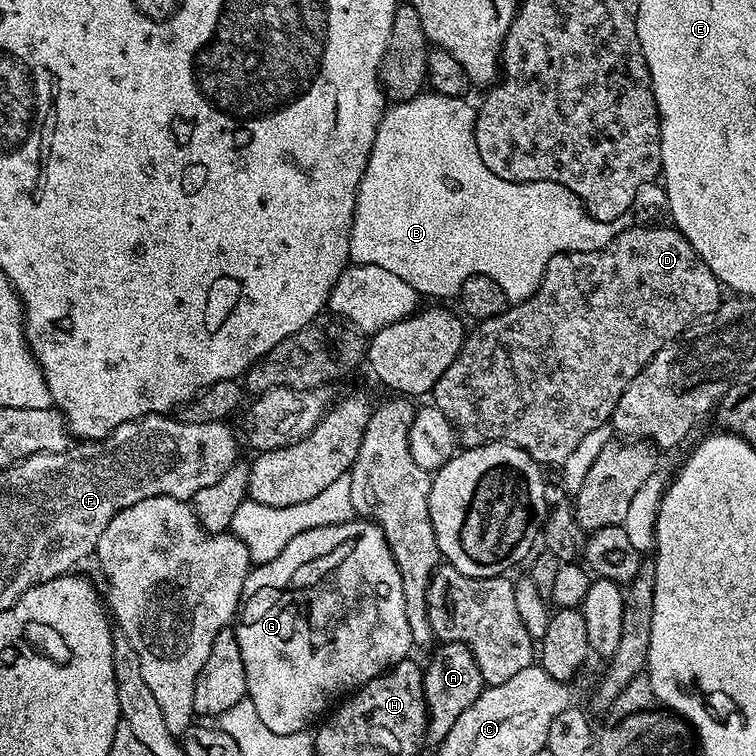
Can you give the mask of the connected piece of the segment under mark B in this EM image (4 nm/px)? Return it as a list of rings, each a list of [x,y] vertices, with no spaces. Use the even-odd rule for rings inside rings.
[[[425,90],[413,100],[402,100],[393,103],[385,111],[378,126],[378,134],[374,138],[374,146],[370,150],[370,158],[366,170],[362,174],[362,182],[356,191],[356,209],[352,215],[352,237],[350,238],[350,250],[348,251],[351,263],[369,264],[370,266],[382,266],[382,270],[390,270],[390,274],[398,274],[402,282],[410,282],[414,290],[420,293],[421,297],[437,296],[437,301],[448,302],[448,299],[455,297],[460,291],[462,282],[471,276],[485,276],[494,278],[498,286],[502,286],[502,294],[510,302],[529,300],[538,290],[538,286],[544,277],[546,266],[550,258],[559,252],[596,252],[599,248],[605,248],[612,243],[616,237],[618,228],[615,223],[607,224],[596,220],[588,215],[583,204],[566,186],[549,180],[538,182],[514,182],[498,178],[482,162],[478,154],[478,146],[474,142],[474,122],[476,121],[476,108],[467,104],[468,100],[461,97],[443,96],[431,90]]]

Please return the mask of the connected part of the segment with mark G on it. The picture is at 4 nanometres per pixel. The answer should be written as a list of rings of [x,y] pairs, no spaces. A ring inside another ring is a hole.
[[[353,518],[346,522],[306,530],[290,538],[290,542],[286,542],[286,550],[282,550],[278,558],[253,567],[245,578],[245,585],[242,586],[238,619],[235,621],[234,631],[238,650],[242,650],[242,666],[246,666],[247,699],[254,702],[254,710],[258,710],[258,718],[262,718],[262,722],[266,722],[266,726],[274,730],[274,734],[294,734],[305,731],[309,727],[308,723],[319,712],[329,711],[333,701],[347,697],[375,676],[380,676],[398,662],[409,659],[411,652],[408,651],[413,651],[414,648],[410,638],[410,626],[406,623],[406,598],[402,598],[402,578],[398,574],[398,566],[390,554],[390,546],[382,530],[371,520],[363,518]]]

